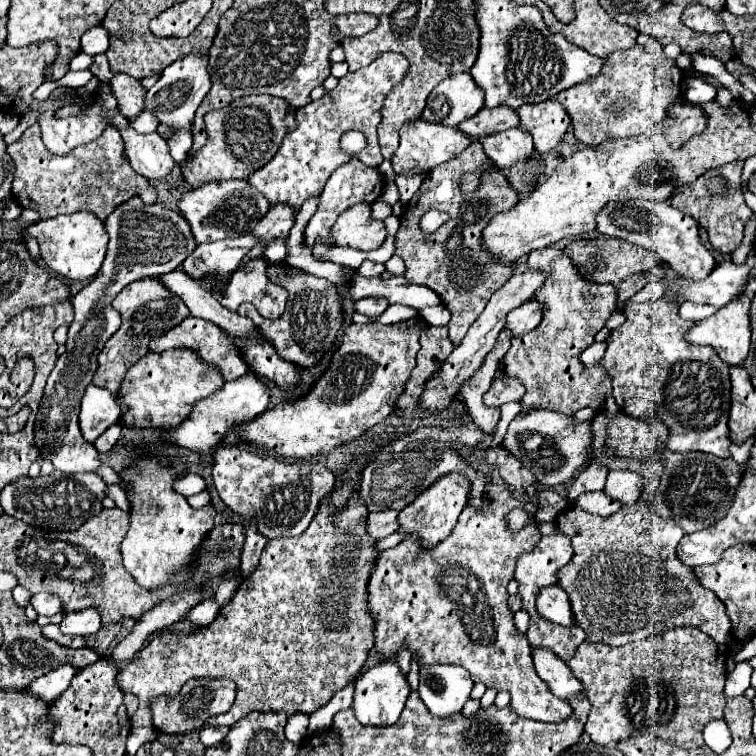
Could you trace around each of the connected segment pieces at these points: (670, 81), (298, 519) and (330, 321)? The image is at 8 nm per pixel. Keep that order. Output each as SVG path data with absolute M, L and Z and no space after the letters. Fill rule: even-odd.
M650 38L646 46L634 46L610 54L600 76L576 84L570 90L560 92L556 98L572 118L572 134L586 146L598 146L602 140L644 134L654 124L662 122L670 100L682 94L682 78L682 70L674 66L674 60L664 56L660 42ZM624 96L634 100L636 106L630 110L616 110L614 102Z
M238 446L218 448L214 460L214 486L224 504L248 518L258 514L258 530L270 540L300 536L314 518L320 500L334 490L336 482L322 462L278 462Z
M268 264L268 278L286 288L288 290L288 306L284 310L284 314L276 320L268 320L262 318L252 304L240 304L238 314L240 316L248 316L272 342L272 346L276 348L276 352L286 358L292 364L300 364L300 366L314 366L324 352L328 352L328 348L332 346L336 332L342 326L342 296L340 290L324 280L318 278L314 274L308 274L304 270L286 266L286 264Z

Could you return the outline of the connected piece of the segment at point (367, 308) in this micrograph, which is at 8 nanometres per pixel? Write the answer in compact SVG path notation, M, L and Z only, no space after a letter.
M362 298L356 302L356 312L370 316L370 318L380 316L386 308L388 308L388 302L382 298Z

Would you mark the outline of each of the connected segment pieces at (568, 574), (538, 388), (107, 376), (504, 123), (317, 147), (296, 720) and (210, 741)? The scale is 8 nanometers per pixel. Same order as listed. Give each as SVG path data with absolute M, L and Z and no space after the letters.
M648 480L636 504L620 508L616 514L606 518L584 512L576 506L568 506L568 510L558 514L556 526L562 534L570 538L574 556L564 568L558 570L556 576L558 586L570 598L576 626L580 626L586 632L588 642L604 642L608 646L624 646L628 642L642 640L678 626L696 626L704 634L714 638L718 644L728 644L730 618L724 612L724 604L714 592L704 588L698 582L694 570L684 566L676 556L676 544L684 536L684 532L676 522L664 520L656 514L656 510L650 506L652 492L654 484Z
M548 246L542 250L532 250L528 254L526 264L528 264L528 270L540 270L546 276L544 286L536 290L536 294L530 298L542 304L542 322L530 334L512 338L512 346L502 358L504 376L518 378L524 384L526 388L526 394L522 398L524 406L552 410L568 416L586 406L594 408L596 412L604 412L608 416L606 428L610 434L607 442L621 442L619 440L624 440L624 436L628 442L628 438L632 438L632 448L640 448L636 450L636 454L632 450L632 458L644 460L648 456L648 448L640 444L646 444L646 440L644 442L636 440L638 432L644 432L644 430L624 428L624 424L632 426L638 422L634 422L632 418L626 418L616 406L612 398L612 384L608 374L600 364L586 368L578 360L580 352L594 342L596 332L604 328L608 316L614 312L616 288L612 284L590 284L582 280L576 272L576 266L558 248Z
M142 278L128 284L114 298L112 306L122 314L122 326L116 334L110 336L110 340L104 344L102 352L98 354L98 370L92 382L94 386L108 388L112 394L116 394L128 368L136 364L144 354L150 354L148 342L152 338L160 338L160 334L168 332L172 326L178 326L190 314L190 310L178 296L168 292L156 278Z
M498 106L492 110L482 108L476 116L458 124L458 128L464 134L468 134L468 138L472 140L478 140L480 136L486 136L486 134L496 134L500 130L508 130L514 126L518 126L518 116L508 106Z
M384 52L370 66L360 68L356 72L348 72L344 78L340 78L338 86L322 100L310 102L308 106L296 112L296 130L286 134L284 142L280 144L280 150L266 166L248 176L248 184L260 190L260 194L264 194L272 206L290 204L296 212L300 212L302 204L308 198L320 196L330 174L338 170L344 162L352 160L340 158L338 154L338 138L346 130L360 130L368 138L368 146L356 158L372 168L378 168L382 162L382 154L378 146L376 126L380 122L382 102L388 92L404 80L406 72L408 60L396 52Z
M294 714L286 724L286 738L300 744L308 736L308 714Z
M206 726L200 730L200 742L204 746L214 746L216 742L222 742L224 736L228 734L228 726Z

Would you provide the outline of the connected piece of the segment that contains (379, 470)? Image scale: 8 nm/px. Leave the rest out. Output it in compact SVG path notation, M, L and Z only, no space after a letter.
M472 422L464 426L454 426L450 430L446 428L430 428L430 426L418 426L408 436L402 436L398 440L392 440L380 456L376 458L376 464L372 462L362 472L360 480L360 498L368 506L370 512L378 510L402 510L408 506L418 494L422 494L422 488L426 490L432 486L440 476L451 472L457 472L471 479L471 497L481 497L487 484L486 476L460 458L458 450L474 446L484 438L484 432Z

